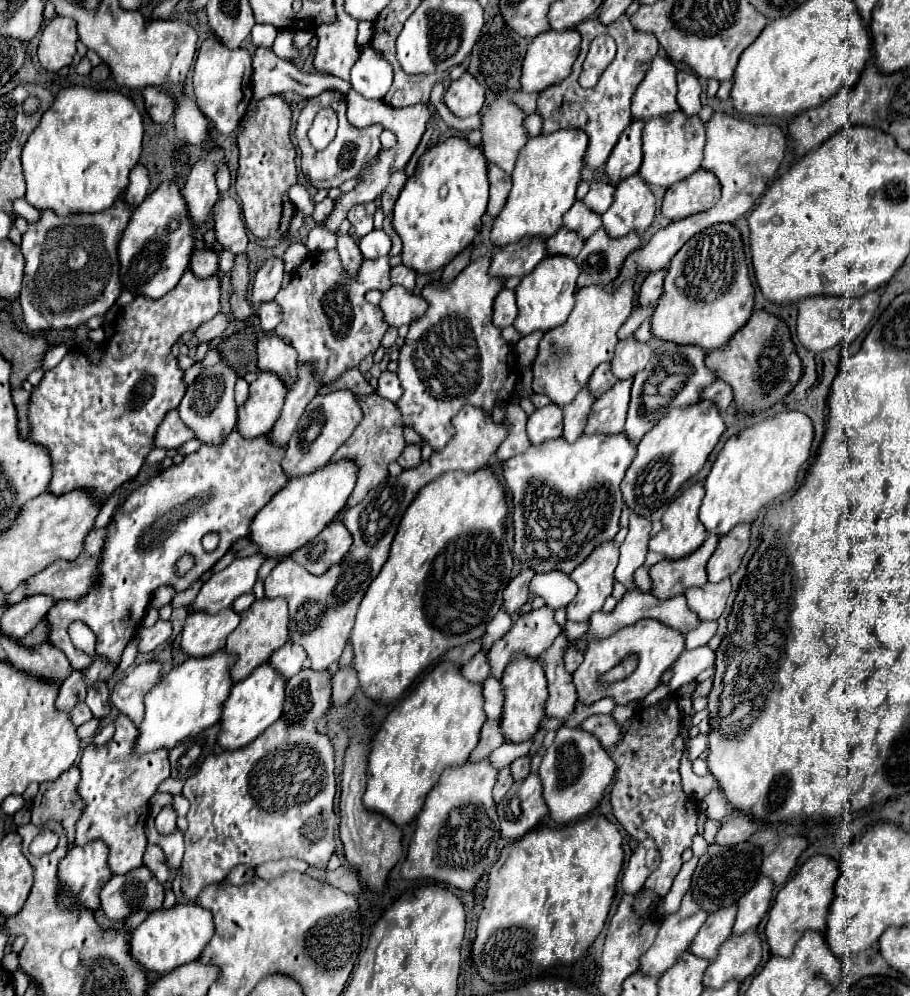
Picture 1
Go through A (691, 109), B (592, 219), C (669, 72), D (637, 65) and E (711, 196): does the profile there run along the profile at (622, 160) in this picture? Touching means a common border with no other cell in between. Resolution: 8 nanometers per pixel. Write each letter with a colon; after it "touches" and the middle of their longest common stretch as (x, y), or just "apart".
A: apart
B: apart
C: touches (638, 119)
D: touches (617, 141)
E: apart

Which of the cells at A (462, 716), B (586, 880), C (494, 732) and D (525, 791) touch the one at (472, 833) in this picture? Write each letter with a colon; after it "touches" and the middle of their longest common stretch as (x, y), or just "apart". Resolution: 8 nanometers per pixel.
A: touches (436, 783)
B: touches (492, 865)
C: touches (477, 761)
D: touches (498, 820)

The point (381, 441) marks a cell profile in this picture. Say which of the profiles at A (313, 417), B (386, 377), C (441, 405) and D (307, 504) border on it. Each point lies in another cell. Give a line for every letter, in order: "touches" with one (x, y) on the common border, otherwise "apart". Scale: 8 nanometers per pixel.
A: touches (354, 428)
B: touches (384, 397)
C: touches (400, 414)
D: touches (356, 477)

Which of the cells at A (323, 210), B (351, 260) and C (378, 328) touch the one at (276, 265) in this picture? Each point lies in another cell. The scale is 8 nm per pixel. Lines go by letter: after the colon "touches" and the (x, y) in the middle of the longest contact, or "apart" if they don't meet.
A: apart
B: apart
C: touches (277, 293)

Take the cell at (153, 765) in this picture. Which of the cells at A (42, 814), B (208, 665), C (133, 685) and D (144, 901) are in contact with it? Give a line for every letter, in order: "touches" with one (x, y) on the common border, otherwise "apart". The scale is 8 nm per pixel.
A: touches (82, 802)
B: touches (145, 753)
C: touches (130, 718)
D: touches (129, 871)

